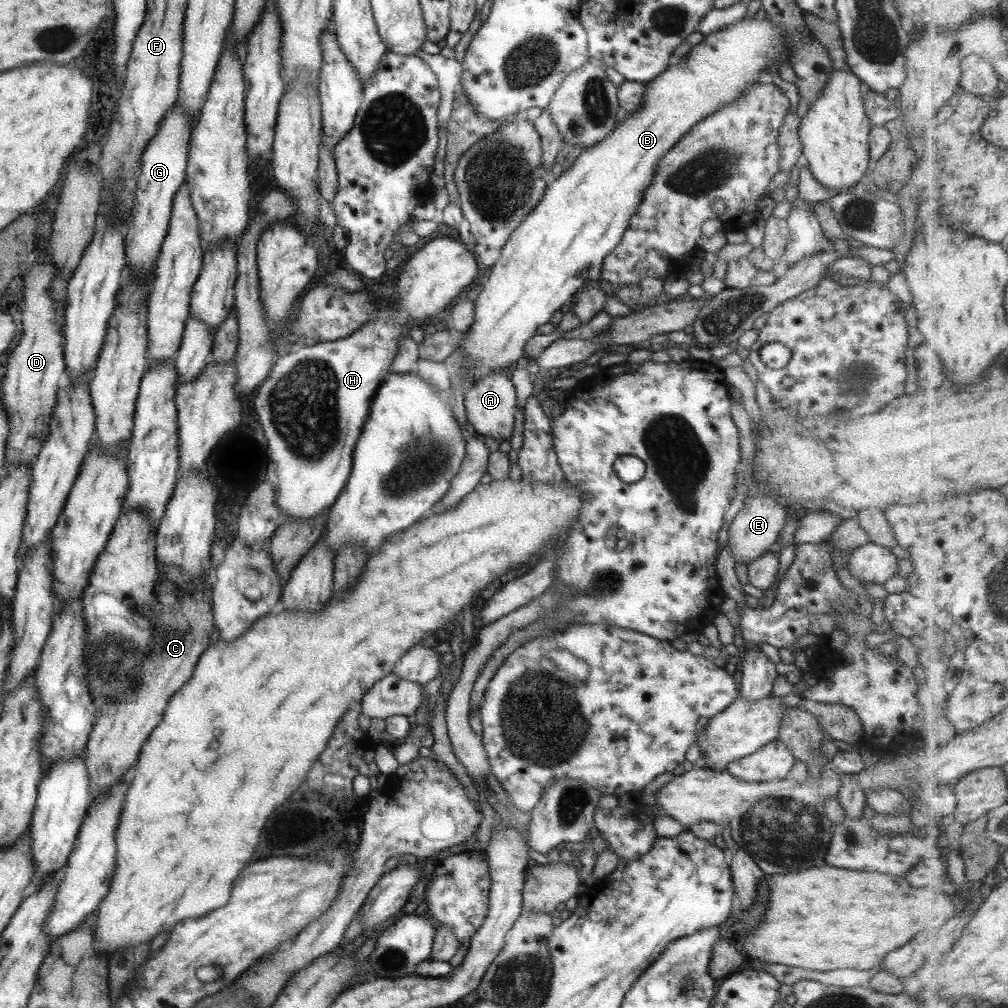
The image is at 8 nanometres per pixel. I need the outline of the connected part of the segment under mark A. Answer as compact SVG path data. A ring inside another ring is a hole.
M489 370L466 390L463 394L466 420L474 431L481 436L489 436L493 440L508 440L513 432L513 414L515 414L515 389L509 376L501 370Z

